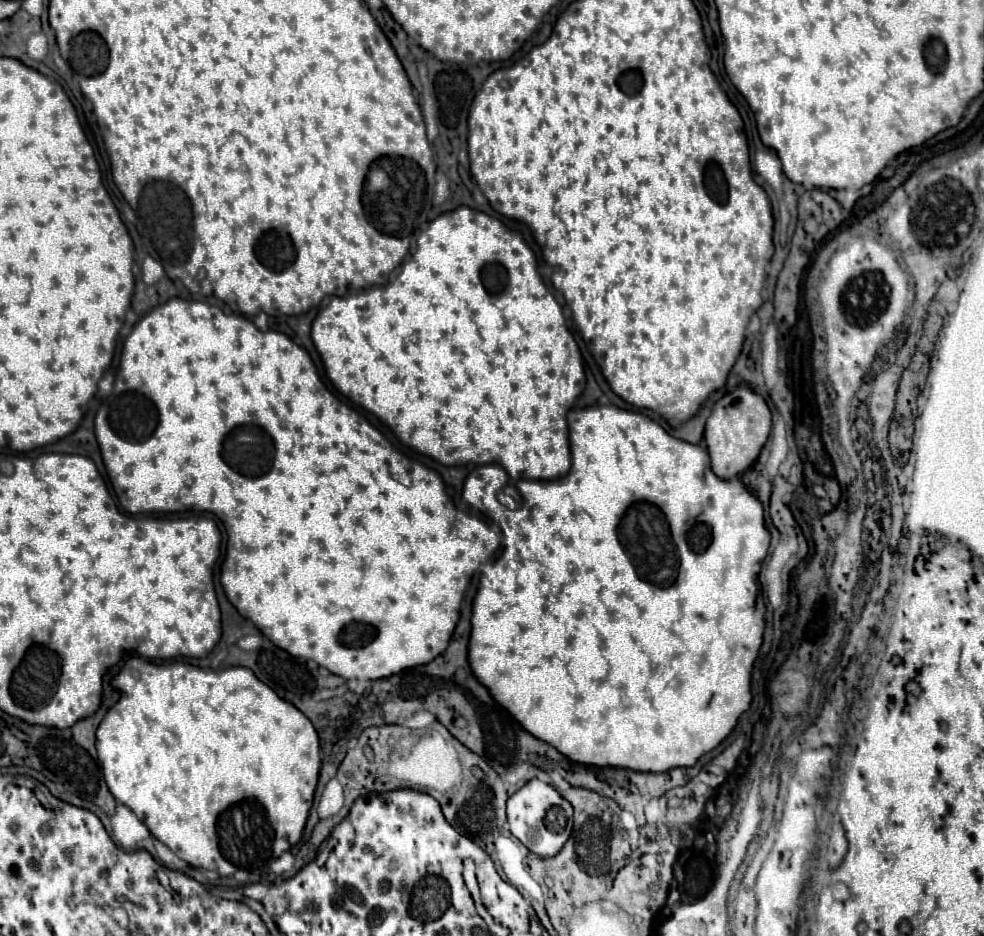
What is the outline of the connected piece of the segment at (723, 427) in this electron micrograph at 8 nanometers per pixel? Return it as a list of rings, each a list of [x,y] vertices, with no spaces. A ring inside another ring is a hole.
[[[739,386],[725,394],[713,408],[705,426],[705,444],[711,458],[711,470],[721,480],[741,476],[757,460],[771,430],[771,412],[765,400],[751,392],[747,386]]]

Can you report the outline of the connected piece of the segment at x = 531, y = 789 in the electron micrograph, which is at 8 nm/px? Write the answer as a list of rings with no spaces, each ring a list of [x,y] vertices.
[[[533,778],[507,800],[507,822],[511,834],[519,838],[529,852],[537,854],[539,858],[553,858],[571,836],[573,808],[565,798],[559,796],[555,788]]]

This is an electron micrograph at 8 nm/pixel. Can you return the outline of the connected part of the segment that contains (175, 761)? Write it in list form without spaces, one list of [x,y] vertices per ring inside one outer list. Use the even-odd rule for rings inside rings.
[[[133,656],[113,678],[113,686],[121,690],[123,696],[105,714],[97,730],[97,752],[99,752],[103,776],[115,800],[119,800],[129,810],[133,810],[133,814],[149,828],[149,832],[159,842],[169,846],[181,860],[185,860],[193,868],[215,870],[219,872],[219,876],[233,876],[237,870],[265,868],[269,862],[277,860],[283,852],[287,852],[301,840],[309,816],[309,808],[313,804],[313,792],[317,788],[319,766],[321,766],[319,736],[303,712],[299,712],[293,704],[281,700],[269,686],[257,680],[257,676],[249,668],[241,666],[229,667],[227,670],[206,670],[183,662],[151,664],[139,656]]]

